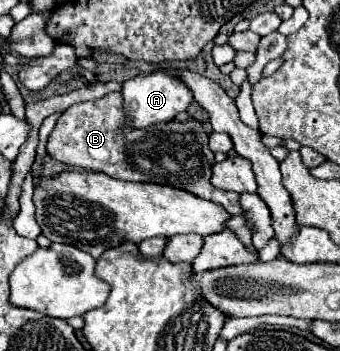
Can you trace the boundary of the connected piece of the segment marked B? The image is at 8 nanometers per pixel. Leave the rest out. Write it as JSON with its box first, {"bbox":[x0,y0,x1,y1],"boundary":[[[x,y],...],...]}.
{"bbox":[45,92,241,214],"boundary":[[[109,92],[99,100],[73,104],[61,114],[53,132],[49,134],[45,146],[47,156],[69,166],[103,172],[111,178],[175,186],[199,198],[221,204],[229,214],[241,212],[237,192],[223,192],[211,184],[211,168],[215,164],[215,154],[209,150],[209,130],[201,120],[171,120],[165,124],[153,124],[153,128],[125,128],[125,132],[117,132],[123,122],[125,112],[121,108],[119,92]]]}

